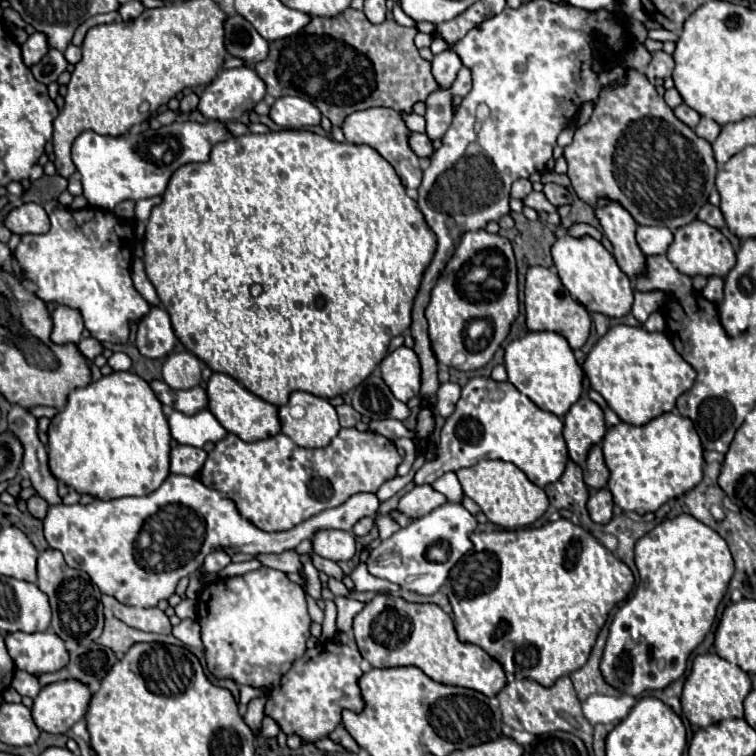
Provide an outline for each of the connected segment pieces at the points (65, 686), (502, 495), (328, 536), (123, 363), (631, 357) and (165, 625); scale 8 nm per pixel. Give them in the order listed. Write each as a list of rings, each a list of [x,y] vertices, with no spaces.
[[[53,682],[33,700],[31,716],[39,730],[63,734],[87,712],[91,692],[81,682]]]
[[[481,460],[475,466],[461,468],[457,472],[457,478],[463,486],[465,496],[469,496],[473,502],[477,502],[481,512],[493,524],[509,528],[509,530],[533,524],[537,518],[541,518],[545,514],[545,510],[549,506],[545,490],[535,486],[515,464],[509,464],[503,460]]]
[[[317,530],[311,544],[315,554],[333,562],[351,560],[355,554],[355,536],[345,530]]]
[[[115,352],[111,358],[109,358],[109,366],[113,370],[129,370],[131,368],[131,358],[123,352]]]
[[[625,324],[609,328],[609,332],[599,338],[587,354],[583,370],[591,382],[591,388],[605,398],[609,408],[623,422],[633,426],[643,426],[651,422],[651,418],[671,412],[677,398],[685,394],[695,380],[695,370],[679,358],[665,334]]]
[[[101,596],[103,606],[121,622],[125,622],[131,628],[143,630],[143,632],[157,632],[157,634],[171,634],[171,624],[165,612],[159,608],[133,608],[133,606],[123,606],[111,596]]]

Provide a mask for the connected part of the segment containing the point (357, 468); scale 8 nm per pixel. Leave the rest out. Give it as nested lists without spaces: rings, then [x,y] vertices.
[[[341,428],[339,434],[325,448],[301,448],[285,434],[277,434],[259,442],[243,442],[235,434],[227,434],[227,438],[219,440],[209,452],[201,470],[201,482],[233,500],[239,514],[259,530],[281,532],[327,508],[343,504],[351,494],[377,492],[385,480],[397,474],[399,462],[401,456],[391,440],[369,430],[359,432],[357,428]]]

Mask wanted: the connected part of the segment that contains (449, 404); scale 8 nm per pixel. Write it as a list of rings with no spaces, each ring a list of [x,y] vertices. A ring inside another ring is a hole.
[[[445,382],[439,386],[437,390],[437,402],[435,402],[435,412],[443,418],[449,418],[455,410],[455,404],[459,400],[459,384],[453,384],[453,382]]]

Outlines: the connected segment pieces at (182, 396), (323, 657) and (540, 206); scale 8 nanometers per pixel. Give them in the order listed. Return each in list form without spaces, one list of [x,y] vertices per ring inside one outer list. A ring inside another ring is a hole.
[[[153,380],[151,388],[153,388],[153,392],[155,392],[155,396],[159,398],[161,404],[173,406],[175,410],[179,410],[179,412],[183,412],[187,416],[193,416],[193,414],[209,408],[207,392],[201,386],[195,386],[191,390],[173,390],[165,382]]]
[[[331,640],[319,642],[291,666],[277,686],[271,688],[265,714],[279,724],[281,732],[287,736],[297,734],[303,744],[315,744],[317,740],[327,738],[341,724],[341,712],[345,708],[353,712],[361,712],[365,708],[359,690],[359,678],[363,676],[359,664],[361,654],[351,650],[347,644],[337,644]]]
[[[531,192],[525,200],[523,200],[527,206],[531,206],[531,208],[535,208],[537,212],[541,212],[541,210],[547,210],[547,212],[557,212],[557,208],[547,200],[547,196],[543,194],[543,192]]]

